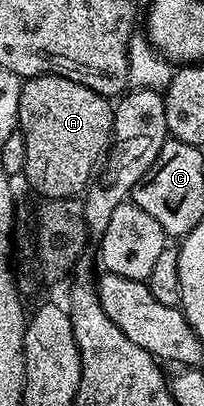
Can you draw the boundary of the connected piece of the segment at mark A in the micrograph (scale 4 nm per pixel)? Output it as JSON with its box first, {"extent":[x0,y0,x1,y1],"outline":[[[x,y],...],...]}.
{"extent":[17,73,114,199],"outline":[[[48,73],[26,78],[21,84],[17,126],[17,132],[25,139],[22,176],[43,199],[78,198],[91,184],[97,166],[108,152],[114,114],[108,98],[81,83],[73,83],[73,79]]]}

